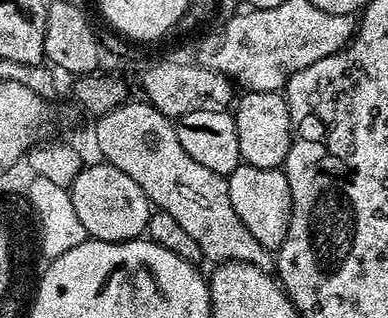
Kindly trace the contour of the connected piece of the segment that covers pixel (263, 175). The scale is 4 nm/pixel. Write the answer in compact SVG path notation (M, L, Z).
M242 162L240 167L227 176L229 181L229 196L231 205L238 215L239 221L247 225L247 230L253 234L255 241L263 245L271 253L287 241L287 229L291 225L291 185L287 185L287 177L281 167L259 169L255 165Z

